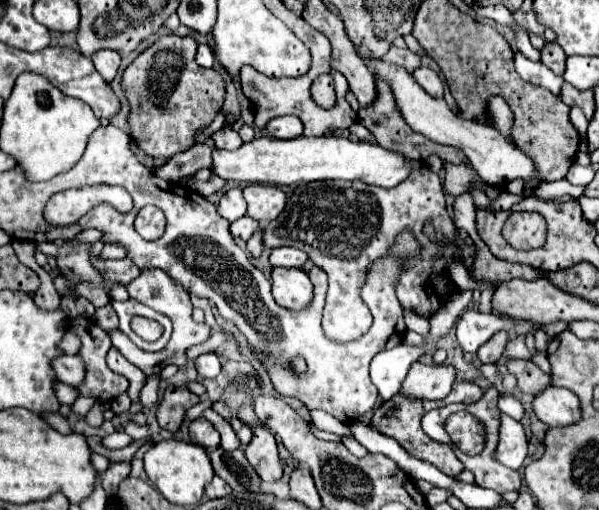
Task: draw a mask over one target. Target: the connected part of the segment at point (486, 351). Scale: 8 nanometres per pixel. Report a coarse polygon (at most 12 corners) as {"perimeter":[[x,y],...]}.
{"perimeter":[[507,331],[495,333],[481,345],[481,363],[497,363],[509,339]]}

